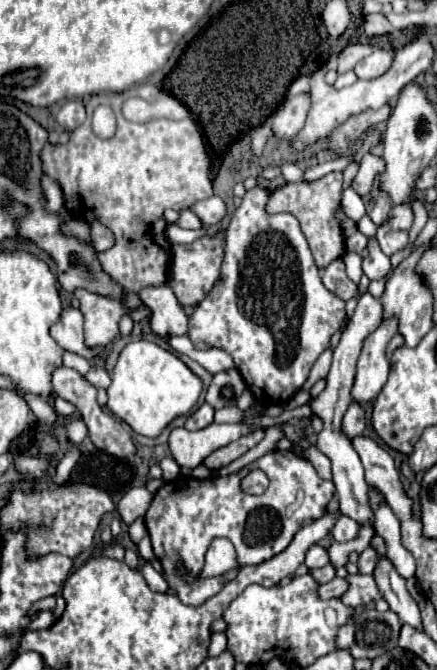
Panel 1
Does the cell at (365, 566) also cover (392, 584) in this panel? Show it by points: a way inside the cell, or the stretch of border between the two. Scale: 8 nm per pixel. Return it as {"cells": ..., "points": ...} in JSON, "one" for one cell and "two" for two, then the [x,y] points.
{"cells":"two","points":[[371,545],[383,556],[373,575]]}

